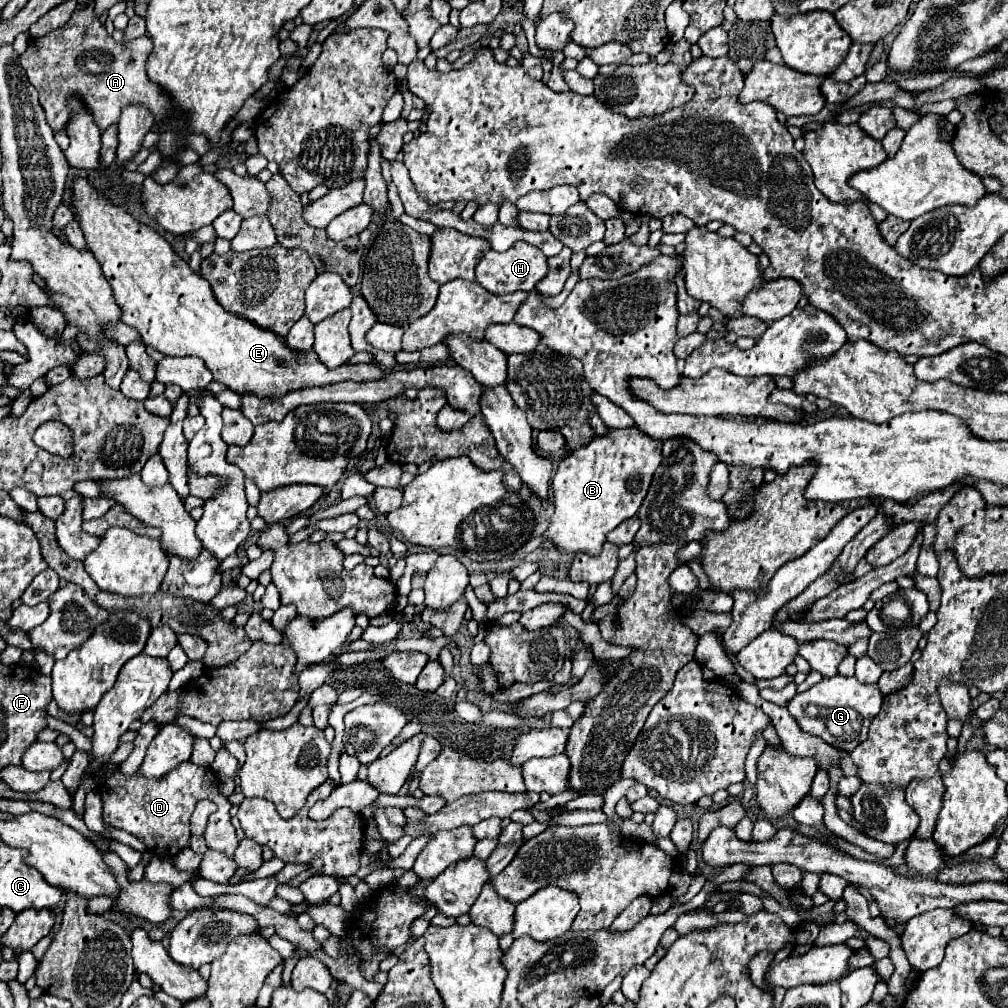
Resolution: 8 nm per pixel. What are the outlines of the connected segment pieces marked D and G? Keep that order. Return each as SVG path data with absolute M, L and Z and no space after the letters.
M182 763L160 781L148 781L140 775L126 779L122 773L116 773L106 781L106 785L102 785L100 795L104 803L102 819L112 827L138 837L156 857L174 857L178 851L190 845L190 815L194 813L196 803L202 799L210 799L218 805L218 811L208 817L208 825L204 831L204 841L208 849L216 849L222 851L226 857L234 857L236 845L240 843L230 823L230 801L218 793L218 777L212 773L210 767Z
M836 675L830 679L822 679L804 693L798 693L788 703L788 711L804 733L822 737L828 745L834 745L838 749L852 751L866 739L868 725L880 713L882 699L884 695L880 693L878 685L862 685L856 681L856 677Z

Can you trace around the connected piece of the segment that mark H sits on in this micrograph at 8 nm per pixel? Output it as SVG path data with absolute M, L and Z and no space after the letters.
M518 241L512 245L508 251L498 253L498 251L488 251L482 261L476 267L476 281L488 289L494 295L508 295L514 291L532 291L534 285L548 273L548 263L544 253L536 249L534 245L528 245L526 241Z

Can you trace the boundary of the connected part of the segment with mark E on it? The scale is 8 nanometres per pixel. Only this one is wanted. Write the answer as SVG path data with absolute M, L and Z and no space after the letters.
M76 177L72 191L88 249L94 253L112 287L114 299L122 309L122 321L134 327L146 345L172 357L200 357L218 383L224 383L236 393L256 393L256 397L284 397L284 393L292 389L342 381L378 381L386 375L374 363L344 363L336 369L328 369L314 351L298 355L294 349L288 349L272 329L260 329L260 325L228 313L216 301L208 281L196 275L188 263L172 251L166 239L132 219L126 211L114 207L96 193L86 179Z

